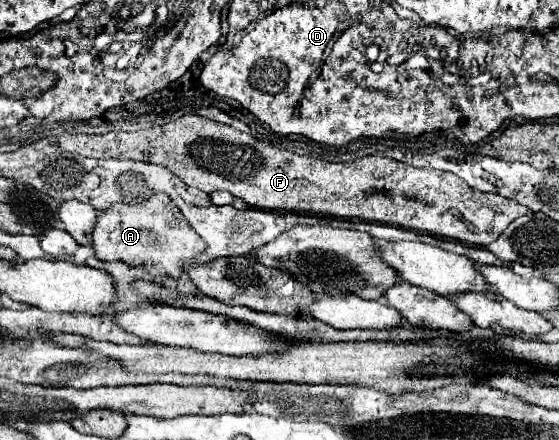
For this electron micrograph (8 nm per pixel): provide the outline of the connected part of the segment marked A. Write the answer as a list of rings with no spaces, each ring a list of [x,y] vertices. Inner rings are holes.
[[[154,193],[142,205],[118,203],[100,213],[92,231],[92,247],[100,261],[122,261],[130,267],[142,267],[152,275],[168,275],[176,281],[182,277],[182,267],[206,249],[202,237],[188,225],[186,217],[166,193]]]

